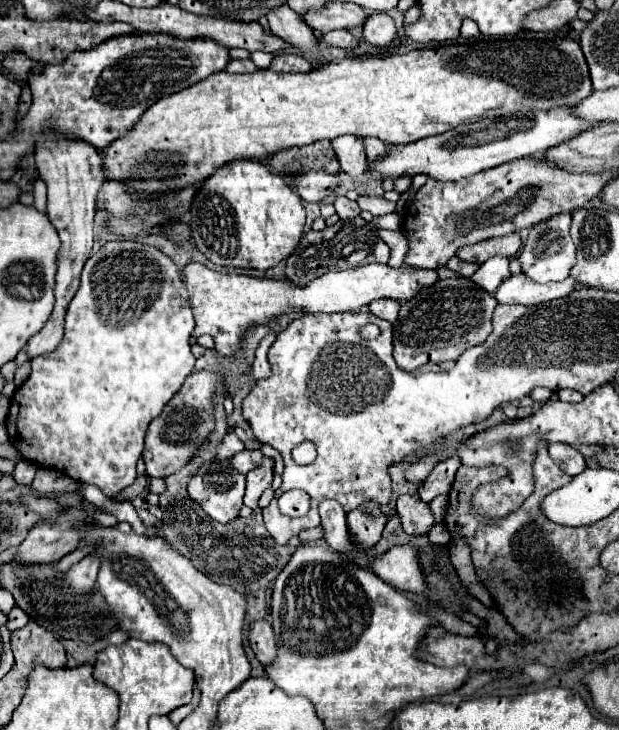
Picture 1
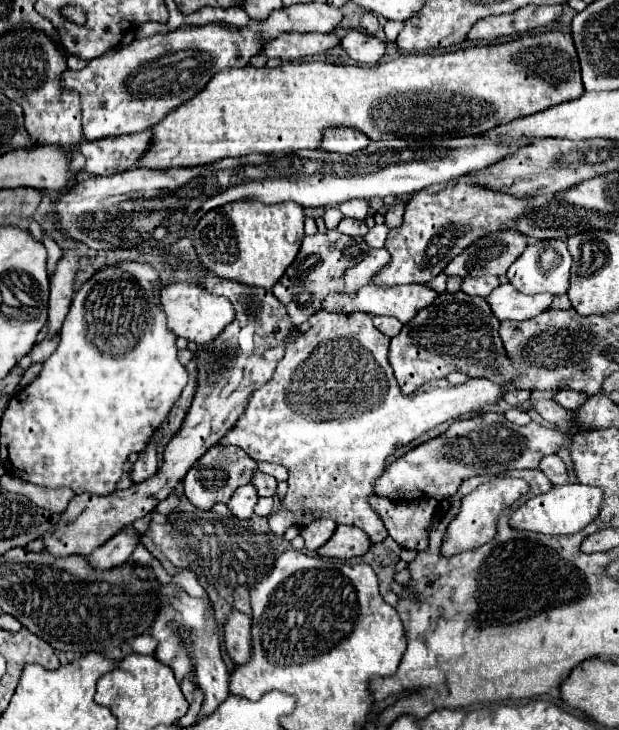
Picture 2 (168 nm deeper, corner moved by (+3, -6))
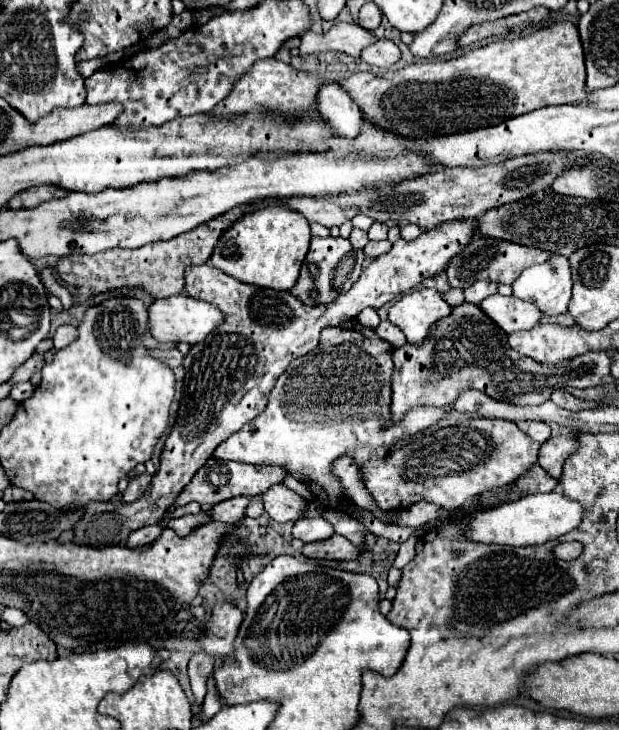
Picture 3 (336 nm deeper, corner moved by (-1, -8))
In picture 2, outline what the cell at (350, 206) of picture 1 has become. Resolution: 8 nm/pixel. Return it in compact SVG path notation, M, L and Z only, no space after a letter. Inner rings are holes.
M342 218L340 224L336 226L338 232L348 234L348 236L366 236L368 234L368 226L364 220L356 220L356 218Z

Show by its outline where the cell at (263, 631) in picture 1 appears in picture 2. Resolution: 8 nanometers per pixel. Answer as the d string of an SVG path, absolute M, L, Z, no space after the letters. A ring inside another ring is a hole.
M232 612L224 624L226 652L236 664L246 664L252 658L252 638L250 638L250 618L242 612Z

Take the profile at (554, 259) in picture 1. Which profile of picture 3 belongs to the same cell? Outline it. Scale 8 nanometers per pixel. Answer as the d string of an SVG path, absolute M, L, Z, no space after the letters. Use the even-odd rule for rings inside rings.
M554 254L548 262L526 268L522 276L514 280L512 294L536 304L542 316L564 314L572 294L568 258Z

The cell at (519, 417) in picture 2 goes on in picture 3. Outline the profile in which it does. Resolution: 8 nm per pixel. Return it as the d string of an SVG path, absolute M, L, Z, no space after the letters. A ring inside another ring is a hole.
M518 422L518 426L536 442L546 442L550 438L550 426L544 422Z

